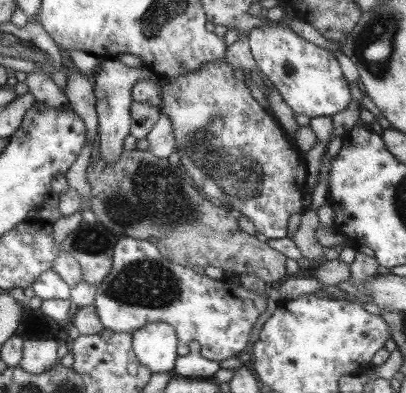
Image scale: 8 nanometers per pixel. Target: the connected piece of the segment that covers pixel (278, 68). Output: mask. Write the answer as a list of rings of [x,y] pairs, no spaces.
[[[261,20],[261,24],[248,32],[247,36],[257,67],[273,83],[273,87],[281,93],[296,115],[304,114],[309,118],[335,116],[347,108],[351,102],[349,86],[335,56],[329,50],[299,38],[291,30],[279,28],[279,22],[272,22],[269,26],[267,20]]]

